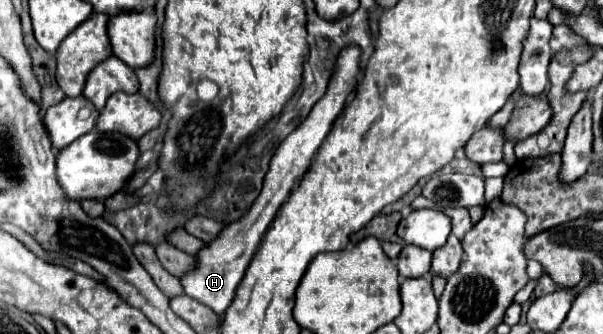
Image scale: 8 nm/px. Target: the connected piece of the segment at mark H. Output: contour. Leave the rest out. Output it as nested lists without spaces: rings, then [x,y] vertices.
[[[349,44],[347,48],[341,50],[333,74],[329,78],[329,86],[325,96],[313,106],[313,110],[309,112],[309,116],[279,144],[269,172],[265,176],[263,182],[263,190],[257,196],[255,204],[249,208],[249,212],[239,218],[237,222],[231,222],[223,228],[223,232],[219,234],[219,240],[215,238],[213,242],[209,242],[199,254],[197,254],[197,266],[195,272],[189,272],[181,278],[181,284],[185,288],[185,294],[199,300],[201,304],[209,306],[211,310],[215,310],[217,314],[223,314],[225,308],[231,304],[233,296],[235,296],[235,288],[239,286],[259,242],[261,236],[265,234],[265,230],[269,228],[271,220],[275,218],[279,206],[285,202],[285,198],[289,196],[289,192],[293,190],[295,182],[307,172],[317,148],[321,146],[323,138],[327,136],[327,132],[331,130],[333,120],[339,116],[339,112],[345,106],[347,96],[351,94],[351,90],[357,84],[357,74],[359,74],[359,58],[361,58],[361,48],[357,44]]]

